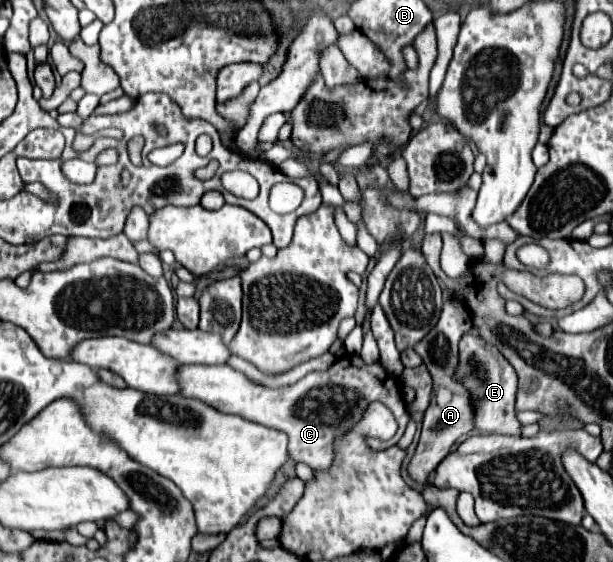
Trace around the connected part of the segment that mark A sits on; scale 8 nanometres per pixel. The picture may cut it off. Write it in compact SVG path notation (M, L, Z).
M445 301L437 325L427 333L427 337L423 337L423 341L419 341L419 345L413 347L421 355L425 367L433 377L433 399L423 417L423 429L417 449L407 463L409 477L419 485L429 485L431 469L439 465L439 461L453 449L455 441L461 435L473 431L473 407L471 407L469 393L453 379L453 371L459 361L459 353L457 353L459 333L463 331L465 331L465 313L461 313L461 305L451 305L451 301Z

